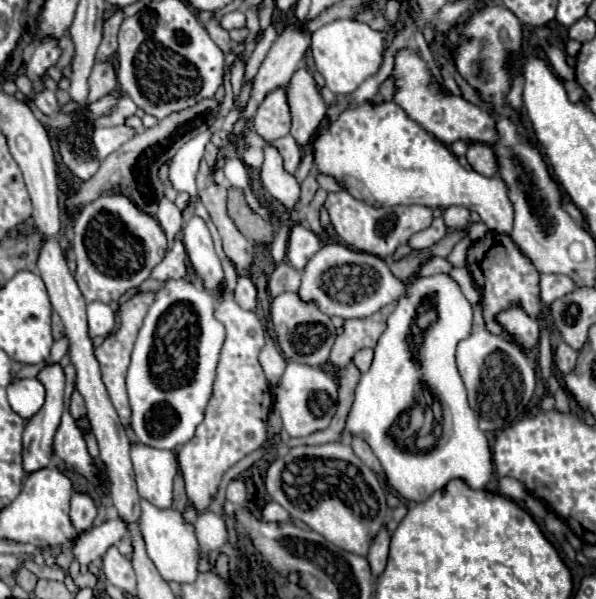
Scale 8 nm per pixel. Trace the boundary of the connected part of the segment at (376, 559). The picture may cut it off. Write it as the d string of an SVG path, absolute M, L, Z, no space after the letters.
M382 528L378 532L378 536L374 538L370 552L366 556L370 568L372 568L372 578L376 580L380 576L380 572L384 572L386 568L386 558L388 558L388 544L390 544L390 532L386 528Z

